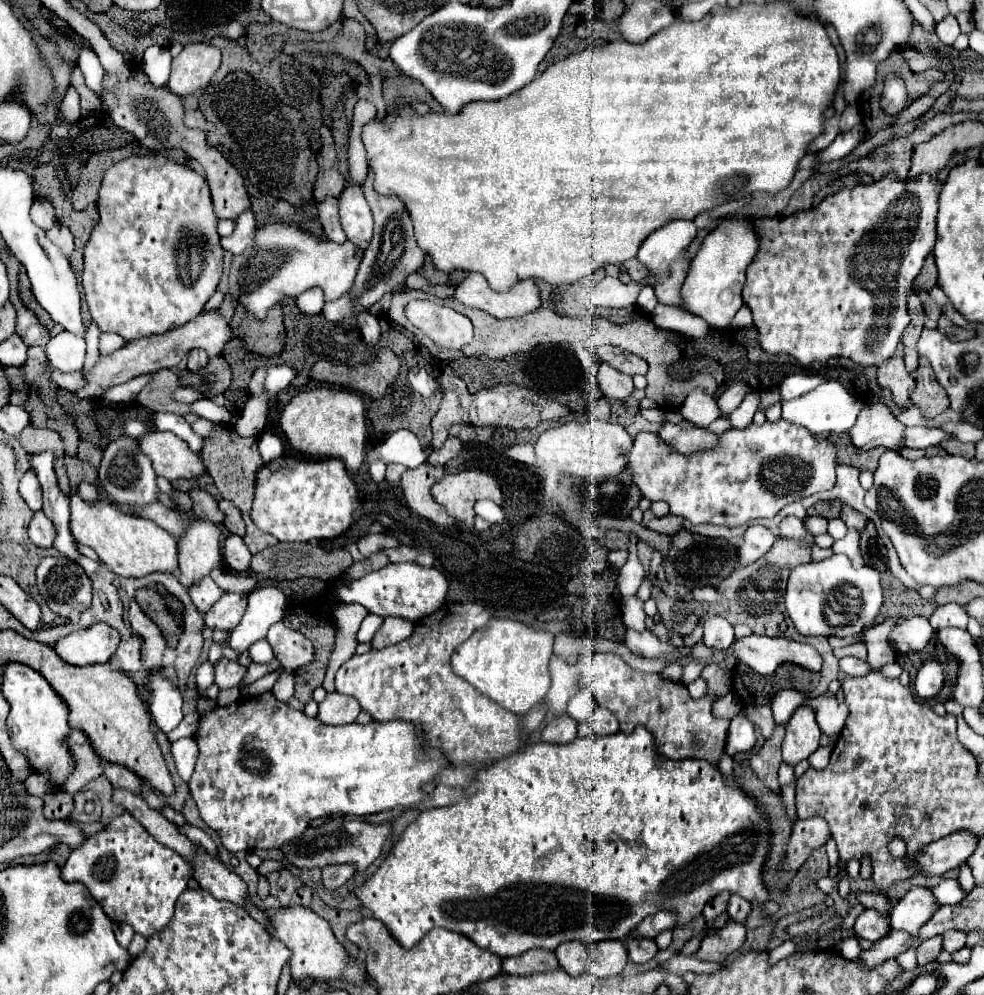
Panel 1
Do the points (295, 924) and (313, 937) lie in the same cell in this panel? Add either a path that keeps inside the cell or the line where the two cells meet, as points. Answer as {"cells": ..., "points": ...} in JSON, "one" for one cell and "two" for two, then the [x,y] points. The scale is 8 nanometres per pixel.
{"cells":"one","points":[[303,932]]}

